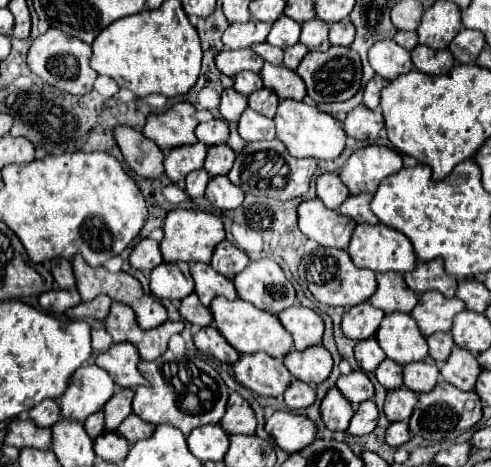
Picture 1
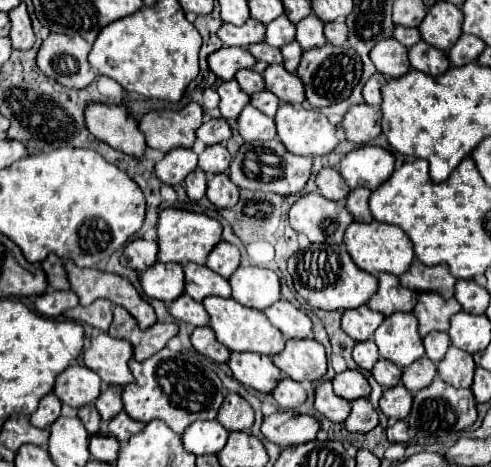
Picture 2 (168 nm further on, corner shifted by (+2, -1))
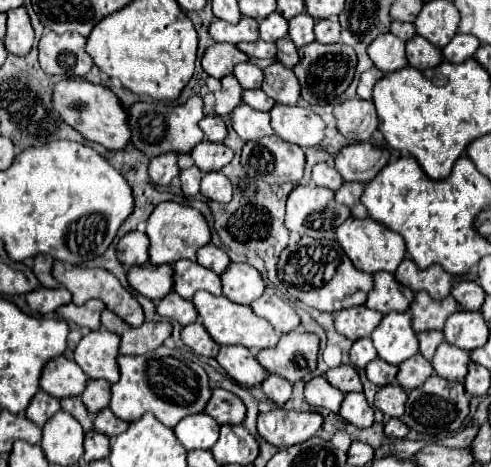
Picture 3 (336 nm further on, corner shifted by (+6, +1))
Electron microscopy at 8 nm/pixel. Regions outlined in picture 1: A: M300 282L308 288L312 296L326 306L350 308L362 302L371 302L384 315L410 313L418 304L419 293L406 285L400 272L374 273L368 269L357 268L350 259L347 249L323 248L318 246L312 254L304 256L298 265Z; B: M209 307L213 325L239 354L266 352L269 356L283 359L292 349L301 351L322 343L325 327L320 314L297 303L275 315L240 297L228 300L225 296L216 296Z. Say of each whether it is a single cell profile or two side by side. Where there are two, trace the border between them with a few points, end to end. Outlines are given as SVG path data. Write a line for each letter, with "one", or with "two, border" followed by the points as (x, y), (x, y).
A: two, border (377, 273), (376, 288), (369, 300)
B: two, border (275, 315), (279, 323), (290, 335), (293, 348)

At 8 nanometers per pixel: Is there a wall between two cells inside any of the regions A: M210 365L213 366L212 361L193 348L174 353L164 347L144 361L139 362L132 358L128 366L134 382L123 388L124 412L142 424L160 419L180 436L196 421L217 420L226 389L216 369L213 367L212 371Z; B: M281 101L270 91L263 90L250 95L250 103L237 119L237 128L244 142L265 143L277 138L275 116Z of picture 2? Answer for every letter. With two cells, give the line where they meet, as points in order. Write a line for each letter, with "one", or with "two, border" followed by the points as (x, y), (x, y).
A: one
B: two, border (249, 104), (262, 112), (274, 118)

